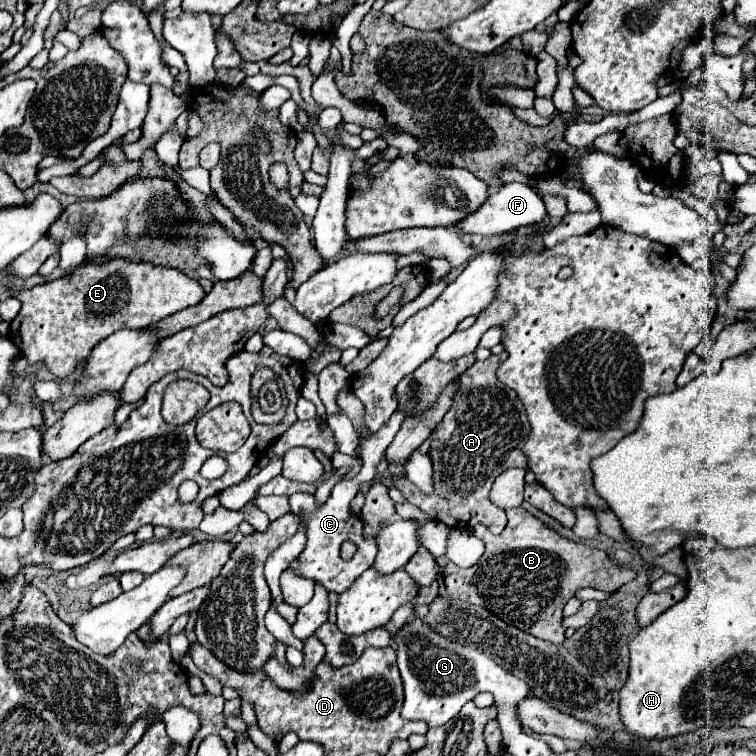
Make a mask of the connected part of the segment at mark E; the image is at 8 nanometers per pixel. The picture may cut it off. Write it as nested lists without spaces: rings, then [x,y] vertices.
[[[110,260],[110,262],[102,262],[102,264],[82,264],[82,266],[78,266],[68,278],[58,278],[58,280],[52,280],[52,282],[44,282],[44,284],[34,286],[32,290],[24,290],[24,292],[14,290],[14,296],[22,302],[22,308],[20,308],[18,316],[10,322],[10,340],[16,344],[16,348],[18,348],[20,354],[26,358],[28,364],[38,364],[38,362],[42,362],[56,378],[68,378],[82,362],[86,362],[86,358],[90,356],[90,352],[94,350],[94,346],[100,344],[100,342],[102,342],[104,338],[108,338],[110,334],[114,334],[114,332],[118,332],[118,330],[122,330],[122,328],[146,328],[146,326],[150,326],[150,324],[154,324],[154,322],[160,322],[160,320],[168,318],[170,314],[174,314],[174,312],[178,312],[178,310],[184,310],[184,308],[188,308],[188,306],[198,304],[198,302],[204,298],[204,290],[202,290],[202,286],[200,286],[196,280],[188,278],[186,274],[182,274],[182,272],[178,272],[178,270],[174,270],[174,268],[152,266],[152,264],[144,264],[144,262],[134,264],[134,262],[128,262],[128,260]]]

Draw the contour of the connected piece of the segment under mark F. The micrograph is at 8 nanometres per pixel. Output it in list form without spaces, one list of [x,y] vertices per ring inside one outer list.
[[[510,182],[500,186],[498,190],[490,192],[488,200],[484,202],[484,206],[470,214],[470,218],[464,218],[458,228],[462,228],[468,234],[484,234],[484,236],[494,236],[494,234],[504,234],[504,232],[512,232],[518,230],[522,226],[530,226],[530,224],[538,224],[548,216],[544,200],[540,198],[540,194],[524,182]]]

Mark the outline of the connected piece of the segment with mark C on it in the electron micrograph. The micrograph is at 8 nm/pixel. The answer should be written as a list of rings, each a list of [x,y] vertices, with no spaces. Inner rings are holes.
[[[394,412],[392,418],[390,418],[390,422],[386,422],[386,426],[384,426],[382,432],[376,432],[372,438],[362,440],[362,470],[360,470],[352,480],[348,480],[348,482],[338,482],[338,484],[332,488],[332,492],[330,492],[330,496],[328,496],[328,500],[326,500],[324,504],[318,504],[316,498],[314,498],[312,494],[306,494],[306,492],[296,492],[296,494],[292,494],[292,496],[288,498],[290,510],[292,510],[294,514],[298,514],[300,524],[304,526],[306,538],[308,538],[304,552],[290,564],[290,568],[296,570],[298,574],[306,576],[306,578],[312,578],[312,580],[316,580],[316,582],[322,582],[324,588],[330,590],[330,592],[338,592],[338,594],[340,594],[340,592],[348,590],[348,588],[352,586],[352,582],[354,582],[362,572],[366,572],[366,570],[374,564],[378,546],[376,546],[374,540],[362,538],[362,522],[360,522],[358,516],[350,514],[348,506],[350,506],[352,498],[358,494],[360,486],[362,486],[366,480],[374,480],[376,468],[378,468],[378,464],[380,464],[380,458],[382,458],[386,446],[392,442],[394,434],[398,432],[398,426],[402,424],[402,420],[404,420],[402,412]],[[344,540],[350,540],[350,542],[354,542],[354,544],[358,546],[354,558],[348,560],[348,562],[344,562],[344,560],[340,558],[340,544],[342,544]]]

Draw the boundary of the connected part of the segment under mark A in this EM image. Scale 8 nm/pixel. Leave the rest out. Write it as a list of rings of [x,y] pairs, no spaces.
[[[506,352],[490,356],[484,362],[474,362],[474,366],[460,374],[454,404],[438,424],[434,446],[430,446],[430,458],[434,464],[434,494],[420,494],[420,490],[402,476],[400,466],[388,468],[396,488],[410,504],[452,528],[474,528],[482,522],[492,532],[502,530],[506,526],[506,514],[490,502],[490,488],[496,476],[500,476],[506,468],[526,466],[524,442],[530,436],[530,422],[524,404],[516,398],[514,390],[502,386],[496,378],[496,370],[504,360]]]

